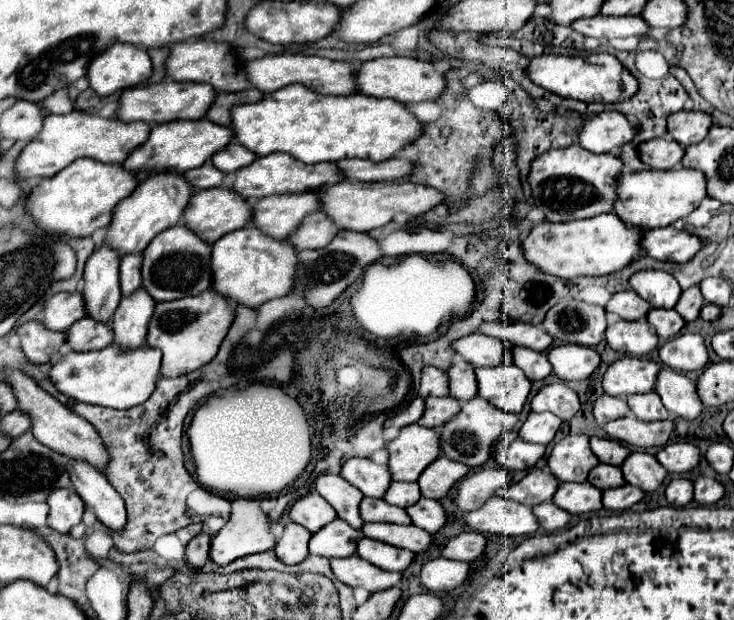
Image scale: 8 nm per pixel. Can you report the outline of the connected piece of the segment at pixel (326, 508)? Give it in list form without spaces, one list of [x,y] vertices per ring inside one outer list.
[[[313,492],[313,494],[297,500],[293,504],[289,516],[293,522],[305,526],[311,534],[315,534],[323,526],[333,522],[337,518],[337,512],[331,508],[331,504],[327,500],[323,500],[317,492]]]

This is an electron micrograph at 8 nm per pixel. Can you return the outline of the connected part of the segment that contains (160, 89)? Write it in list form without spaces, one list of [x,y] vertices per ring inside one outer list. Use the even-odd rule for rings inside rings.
[[[163,80],[159,84],[149,86],[135,86],[127,88],[119,100],[117,118],[123,122],[147,122],[147,124],[159,124],[159,122],[171,122],[171,120],[199,120],[207,116],[207,108],[211,108],[211,100],[217,96],[217,92],[209,84],[175,84],[173,80]]]

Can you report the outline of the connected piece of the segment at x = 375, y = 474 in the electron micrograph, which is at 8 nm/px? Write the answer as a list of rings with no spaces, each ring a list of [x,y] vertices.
[[[349,458],[341,468],[341,476],[371,498],[383,498],[391,484],[389,468],[369,458]]]

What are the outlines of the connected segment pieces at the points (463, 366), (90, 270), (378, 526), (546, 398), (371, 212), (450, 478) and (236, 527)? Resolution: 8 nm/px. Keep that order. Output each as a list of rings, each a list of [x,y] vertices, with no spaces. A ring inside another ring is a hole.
[[[461,360],[455,362],[449,370],[449,388],[451,388],[451,396],[455,396],[461,402],[467,402],[471,398],[477,396],[477,378],[475,378],[475,366]]]
[[[107,244],[95,248],[85,264],[85,306],[87,314],[99,322],[107,322],[121,300],[119,264],[121,256]]]
[[[373,522],[373,524],[363,524],[363,534],[367,538],[405,548],[411,552],[423,552],[431,544],[431,534],[423,532],[423,528],[417,528],[415,524],[401,526],[401,524],[387,524],[387,522]]]
[[[561,382],[543,386],[539,394],[531,400],[533,412],[551,412],[561,420],[571,420],[579,412],[579,408],[579,396]]]
[[[343,180],[341,184],[335,184],[323,192],[321,210],[329,218],[333,218],[333,222],[343,230],[369,232],[373,228],[381,228],[381,226],[389,224],[393,220],[393,216],[399,212],[403,212],[411,218],[417,218],[441,202],[443,202],[443,196],[439,196],[439,192],[435,192],[435,188],[427,188],[423,184],[411,184],[407,180],[403,180],[403,182],[349,182],[349,180]]]
[[[439,456],[427,470],[423,470],[417,484],[421,486],[421,494],[425,498],[441,500],[461,478],[465,478],[467,472],[469,468],[465,464],[447,460],[447,456]]]
[[[239,498],[239,500],[233,500],[233,512],[229,522],[211,538],[209,560],[215,562],[217,566],[225,566],[231,560],[237,560],[239,556],[265,552],[265,550],[271,550],[273,546],[275,546],[275,540],[269,530],[269,520],[267,520],[267,514],[259,510],[259,500]]]

